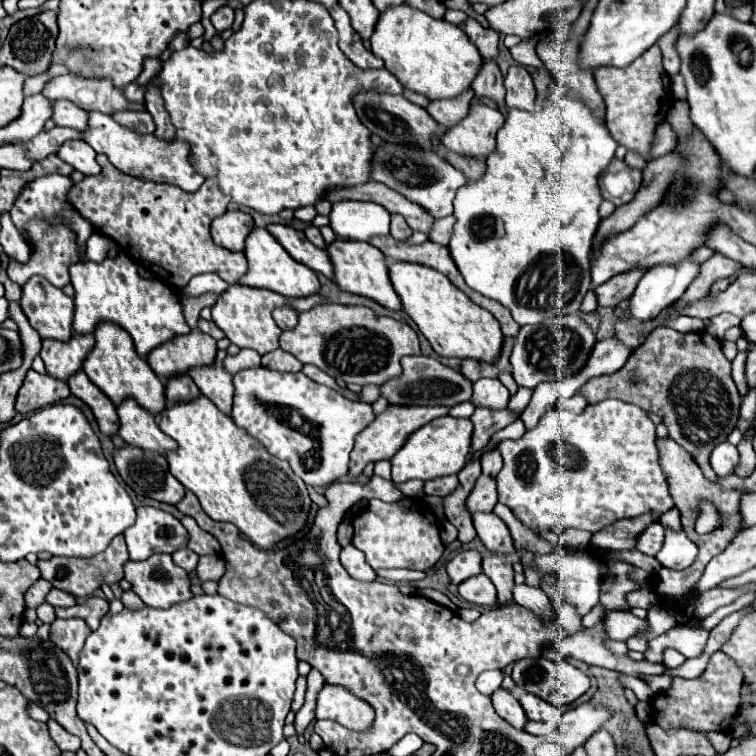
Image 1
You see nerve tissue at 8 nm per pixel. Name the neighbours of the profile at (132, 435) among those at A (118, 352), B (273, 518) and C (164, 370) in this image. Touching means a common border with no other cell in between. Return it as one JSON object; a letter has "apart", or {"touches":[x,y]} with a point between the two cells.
{"A":{"touches":[139,405]},"B":{"touches":[167,435]},"C":"apart"}

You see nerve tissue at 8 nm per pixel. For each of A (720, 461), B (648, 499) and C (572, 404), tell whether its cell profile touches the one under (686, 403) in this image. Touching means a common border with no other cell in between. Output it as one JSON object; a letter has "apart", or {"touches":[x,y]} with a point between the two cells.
{"A":{"touches":[709,457]},"B":{"touches":[621,401]},"C":{"touches":[582,397]}}

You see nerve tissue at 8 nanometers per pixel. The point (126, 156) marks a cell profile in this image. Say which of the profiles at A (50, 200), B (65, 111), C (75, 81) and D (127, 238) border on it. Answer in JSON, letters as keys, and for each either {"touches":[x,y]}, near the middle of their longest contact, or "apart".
{"A":"apart","B":{"touches":[88,122]},"C":{"touches":[100,112]},"D":{"touches":[148,180]}}

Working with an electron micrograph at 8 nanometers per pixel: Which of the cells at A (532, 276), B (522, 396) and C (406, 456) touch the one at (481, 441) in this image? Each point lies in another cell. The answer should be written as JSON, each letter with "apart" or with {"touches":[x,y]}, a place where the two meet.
{"A":"apart","B":{"touches":[510,413]},"C":{"touches":[470,436]}}

